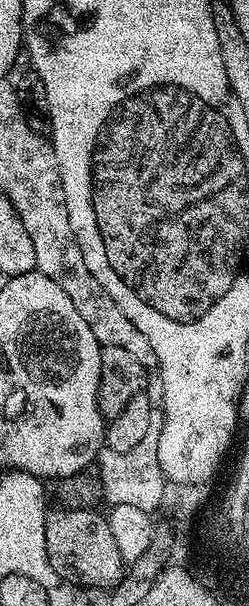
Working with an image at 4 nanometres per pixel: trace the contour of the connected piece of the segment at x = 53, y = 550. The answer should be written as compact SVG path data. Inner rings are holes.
M49 510L44 517L46 553L52 568L65 584L76 583L77 588L106 587L111 589L124 575L126 565L118 554L118 545L110 534L107 518L99 510Z

